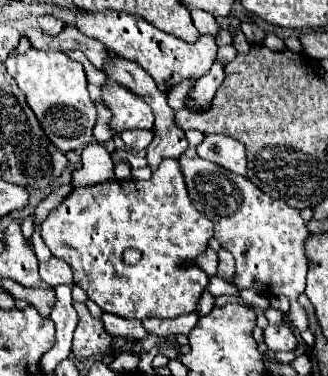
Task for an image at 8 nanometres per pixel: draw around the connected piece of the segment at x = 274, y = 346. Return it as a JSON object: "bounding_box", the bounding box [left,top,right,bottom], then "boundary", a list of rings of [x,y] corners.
{"bounding_box":[265,324,297,352],"boundary":[[[285,324],[267,326],[265,328],[265,344],[273,352],[283,352],[283,350],[289,352],[289,350],[297,348],[297,338],[293,336],[293,332]]]}

